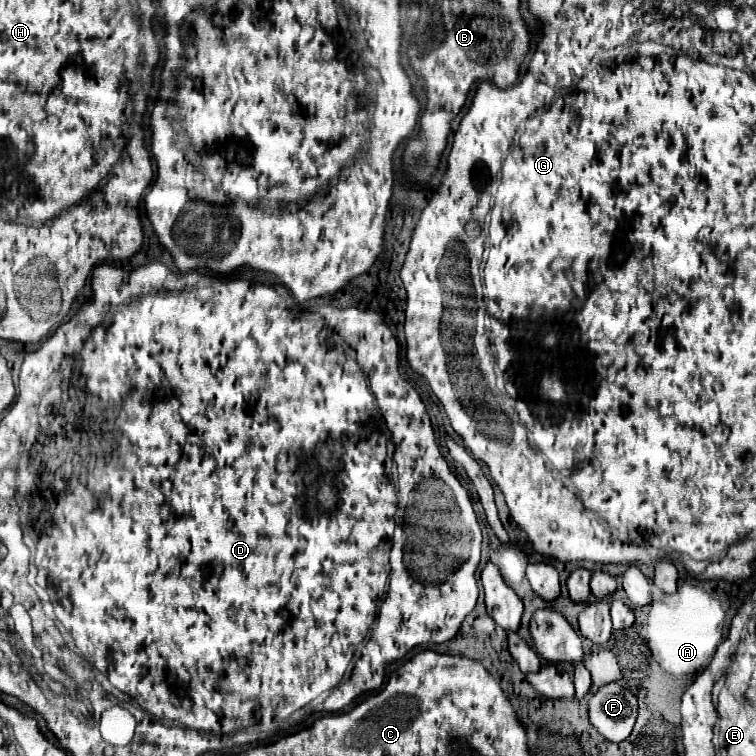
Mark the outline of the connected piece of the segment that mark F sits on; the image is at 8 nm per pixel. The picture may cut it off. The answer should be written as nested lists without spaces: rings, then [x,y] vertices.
[[[608,683],[598,689],[596,695],[588,701],[588,717],[596,731],[612,741],[624,741],[636,723],[638,701],[634,693],[618,683]]]

